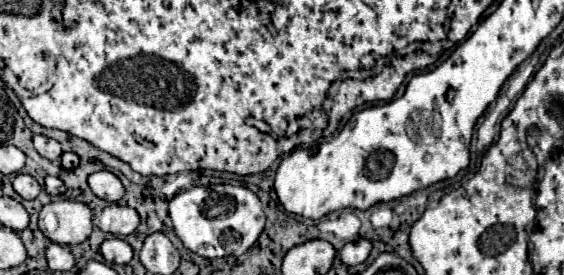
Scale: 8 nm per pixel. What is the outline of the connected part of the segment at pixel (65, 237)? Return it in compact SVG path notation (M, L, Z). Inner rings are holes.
M58 200L58 202L50 202L42 208L40 218L38 218L38 228L42 230L42 234L56 242L56 244L66 244L66 246L74 246L74 244L82 244L90 234L92 234L92 210L88 204L84 202L74 202L74 200ZM48 212L54 212L58 218L58 230L48 232L44 228L44 216Z

